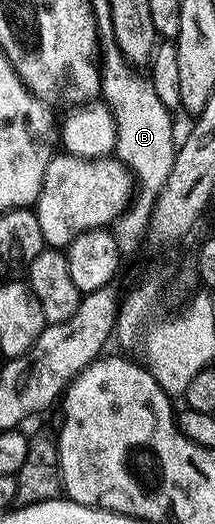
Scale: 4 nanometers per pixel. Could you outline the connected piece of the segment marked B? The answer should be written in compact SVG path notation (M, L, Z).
M112 32L101 35L101 96L116 128L115 152L126 167L145 180L163 182L173 165L175 143L173 124L169 121L170 111L165 107L148 77L138 73L119 50Z

